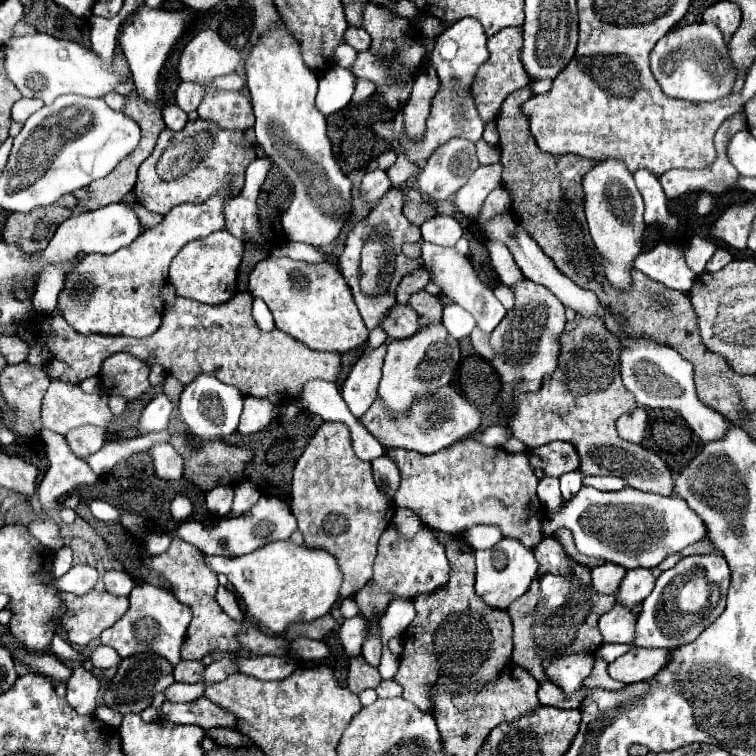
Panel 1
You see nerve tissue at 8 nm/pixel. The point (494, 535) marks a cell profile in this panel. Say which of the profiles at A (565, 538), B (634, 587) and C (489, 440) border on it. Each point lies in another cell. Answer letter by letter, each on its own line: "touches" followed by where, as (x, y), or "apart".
A: apart
B: apart
C: apart

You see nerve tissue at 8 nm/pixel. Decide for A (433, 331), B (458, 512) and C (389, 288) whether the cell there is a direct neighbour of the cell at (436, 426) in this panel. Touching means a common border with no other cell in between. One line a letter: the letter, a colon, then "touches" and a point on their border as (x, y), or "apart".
A: touches (412, 404)
B: touches (434, 452)
C: apart

